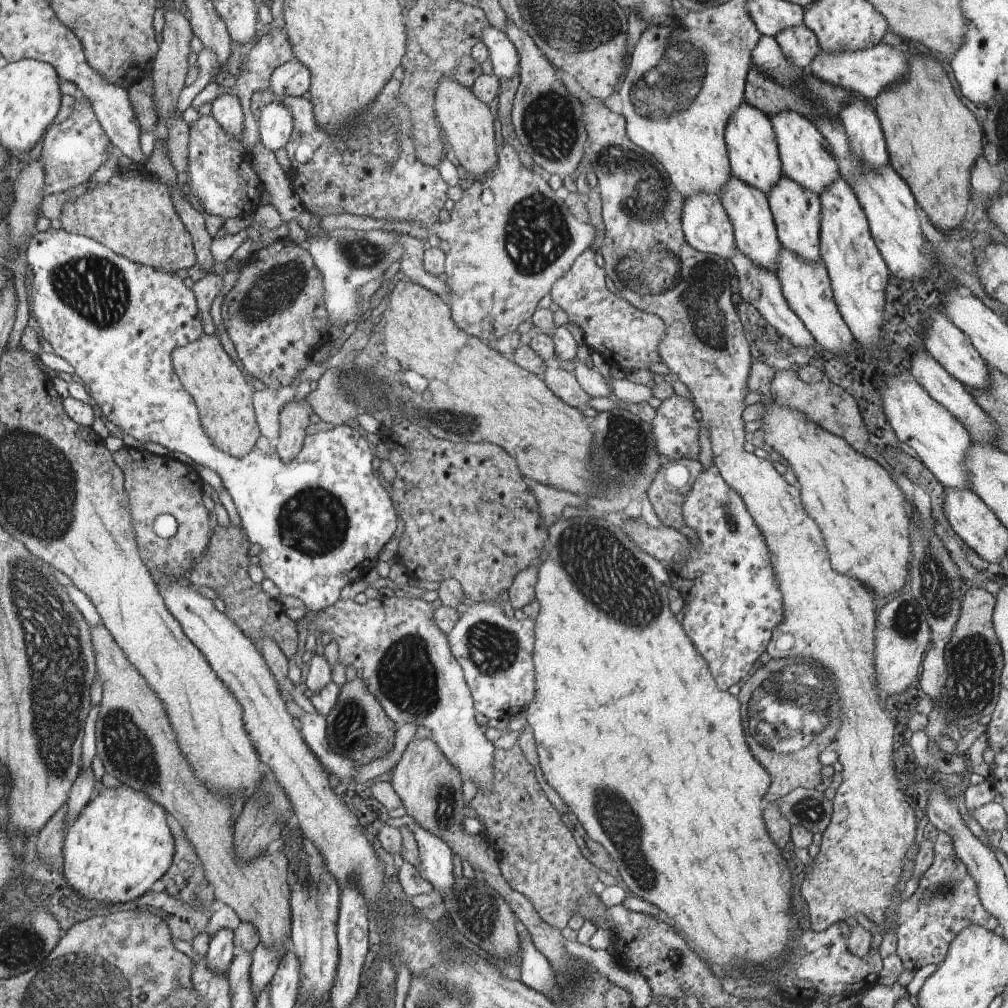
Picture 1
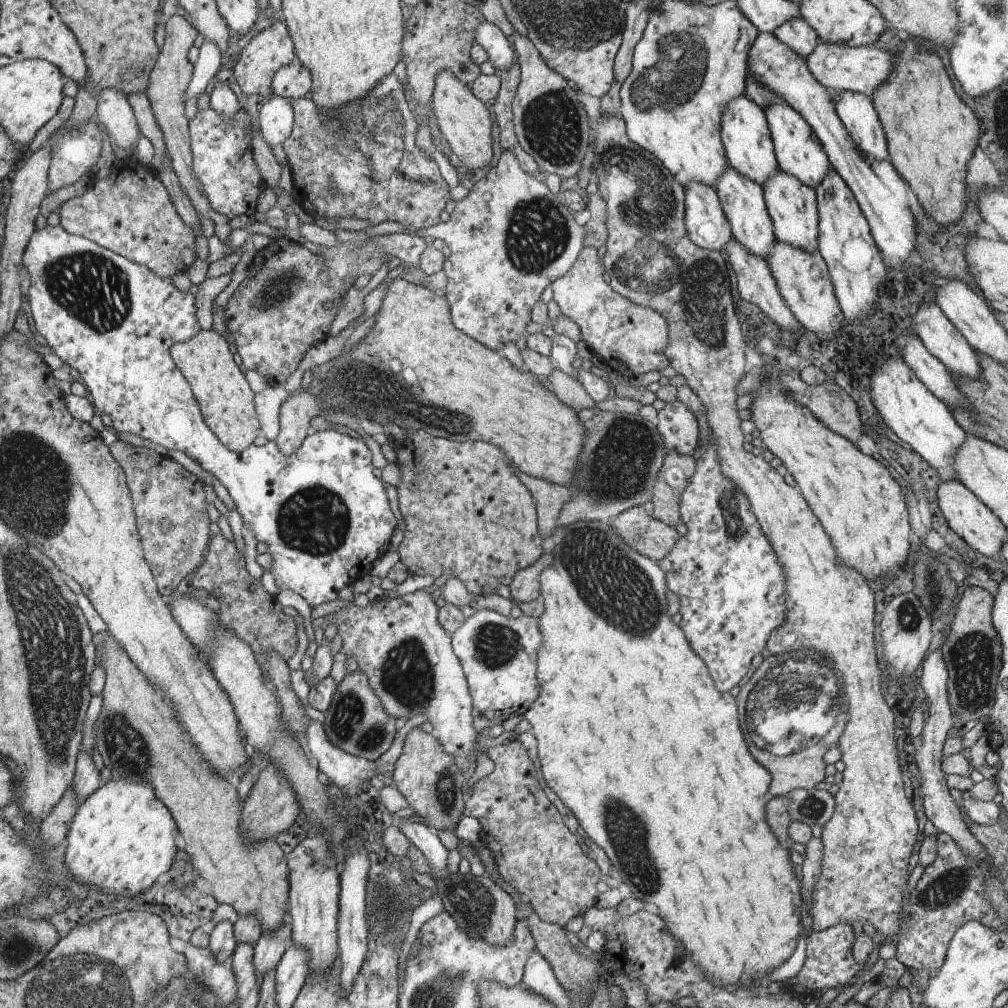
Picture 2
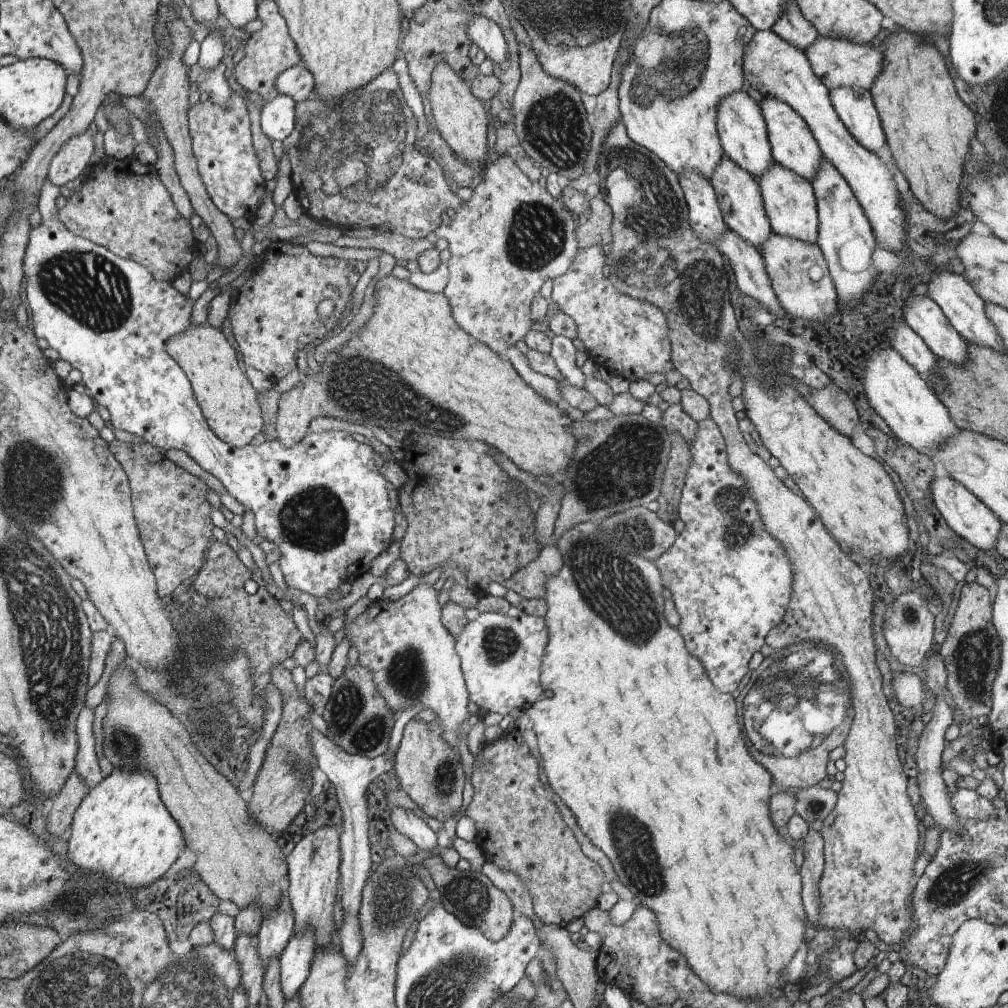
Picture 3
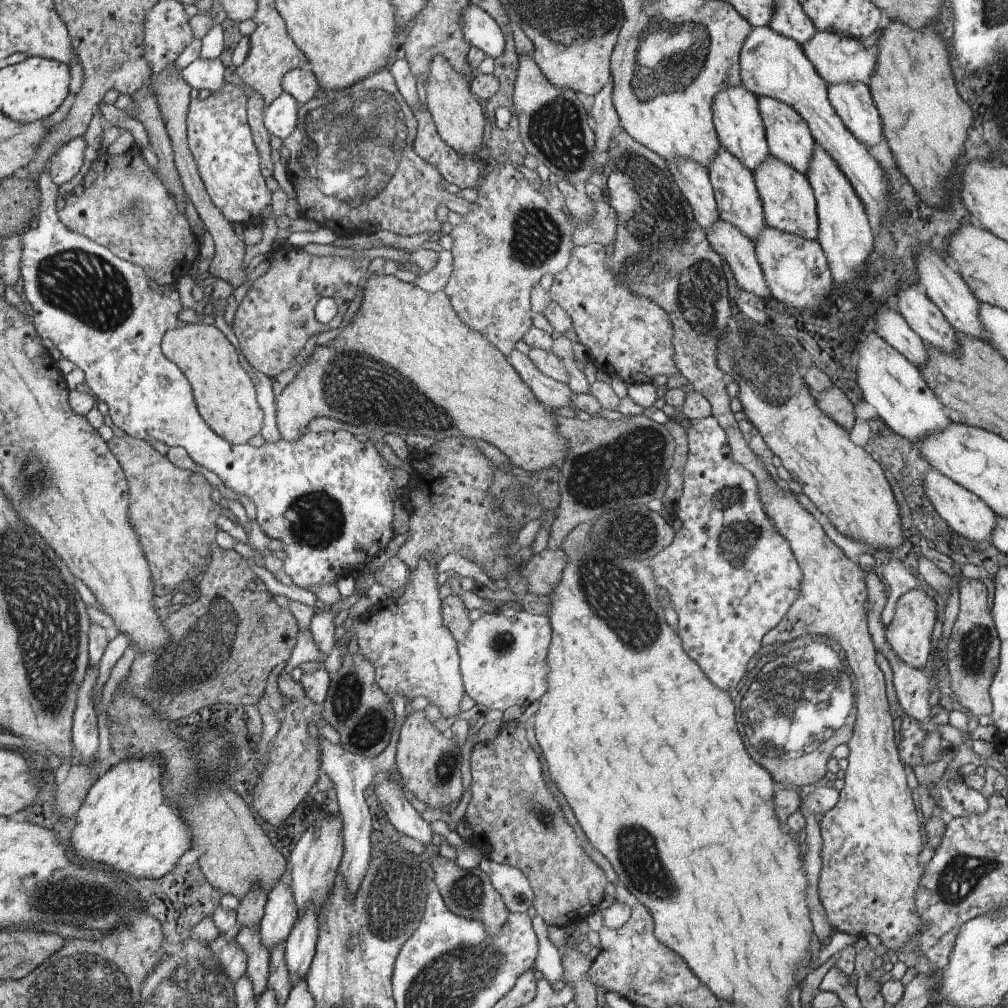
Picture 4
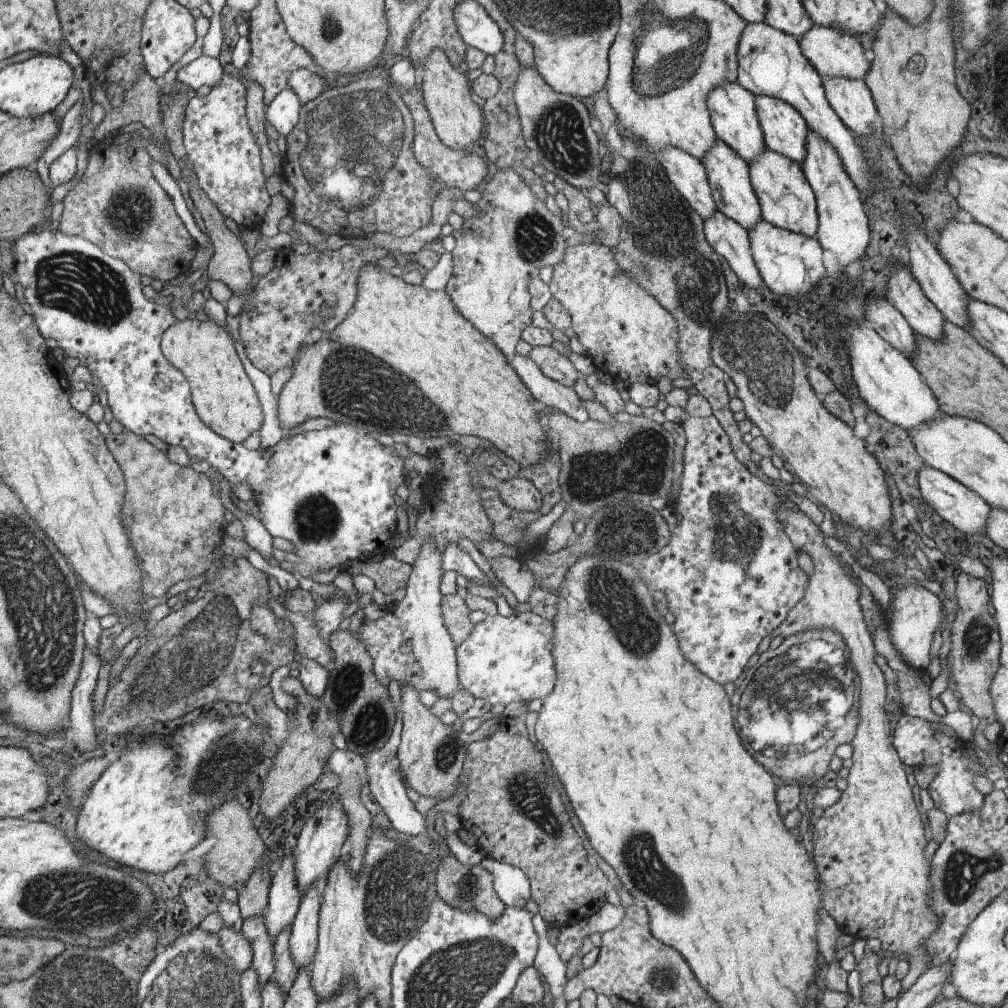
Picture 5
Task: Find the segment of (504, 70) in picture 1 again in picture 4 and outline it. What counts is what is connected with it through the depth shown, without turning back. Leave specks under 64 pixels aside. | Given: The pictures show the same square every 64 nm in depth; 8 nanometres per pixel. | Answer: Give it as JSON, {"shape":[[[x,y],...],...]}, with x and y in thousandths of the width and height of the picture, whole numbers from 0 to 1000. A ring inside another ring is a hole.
{"shape":[[[466,4],[466,7],[459,13],[458,17],[459,34],[467,47],[474,48],[481,57],[494,59],[501,52],[501,37],[493,23],[474,6]]]}

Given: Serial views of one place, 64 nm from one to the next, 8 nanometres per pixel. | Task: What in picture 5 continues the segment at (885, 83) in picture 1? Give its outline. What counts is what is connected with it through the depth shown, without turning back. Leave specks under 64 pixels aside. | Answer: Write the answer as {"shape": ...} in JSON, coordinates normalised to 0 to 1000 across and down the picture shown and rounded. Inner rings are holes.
{"shape":[[[808,25],[798,37],[794,37],[793,44],[799,58],[815,78],[824,76],[857,79],[864,65],[864,54],[856,50],[851,37],[841,35],[829,28]]]}

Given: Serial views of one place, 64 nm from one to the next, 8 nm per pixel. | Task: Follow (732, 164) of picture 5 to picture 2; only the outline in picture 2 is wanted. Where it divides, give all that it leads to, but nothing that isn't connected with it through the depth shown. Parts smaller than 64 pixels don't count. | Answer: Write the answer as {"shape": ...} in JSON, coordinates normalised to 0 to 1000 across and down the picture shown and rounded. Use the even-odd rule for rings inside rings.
{"shape":[[[722,165],[713,178],[709,188],[713,191],[713,198],[716,200],[717,209],[721,213],[722,222],[725,222],[725,229],[728,236],[750,254],[757,255],[758,258],[765,254],[766,245],[769,244],[768,220],[765,218],[765,211],[762,210],[760,201],[760,191],[757,186],[750,183],[744,176],[737,172],[730,171],[730,167]]]}

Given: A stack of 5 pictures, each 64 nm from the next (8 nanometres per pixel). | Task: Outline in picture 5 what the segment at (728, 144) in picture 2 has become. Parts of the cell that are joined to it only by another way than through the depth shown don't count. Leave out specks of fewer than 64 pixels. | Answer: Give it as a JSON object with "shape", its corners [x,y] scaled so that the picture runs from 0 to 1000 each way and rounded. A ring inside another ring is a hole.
{"shape":[[[723,82],[706,89],[701,100],[705,121],[712,138],[724,145],[743,165],[761,149],[749,99],[750,95],[733,82]]]}

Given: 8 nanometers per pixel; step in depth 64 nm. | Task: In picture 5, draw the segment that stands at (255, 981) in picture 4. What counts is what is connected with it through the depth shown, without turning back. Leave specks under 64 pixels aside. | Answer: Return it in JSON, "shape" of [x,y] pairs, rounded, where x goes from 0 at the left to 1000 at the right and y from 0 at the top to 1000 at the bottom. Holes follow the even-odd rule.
{"shape":[[[263,907],[242,912],[238,925],[249,935],[249,962],[254,966],[256,977],[261,980],[271,970],[273,952],[270,950],[273,944],[270,944],[270,931],[265,925]]]}

